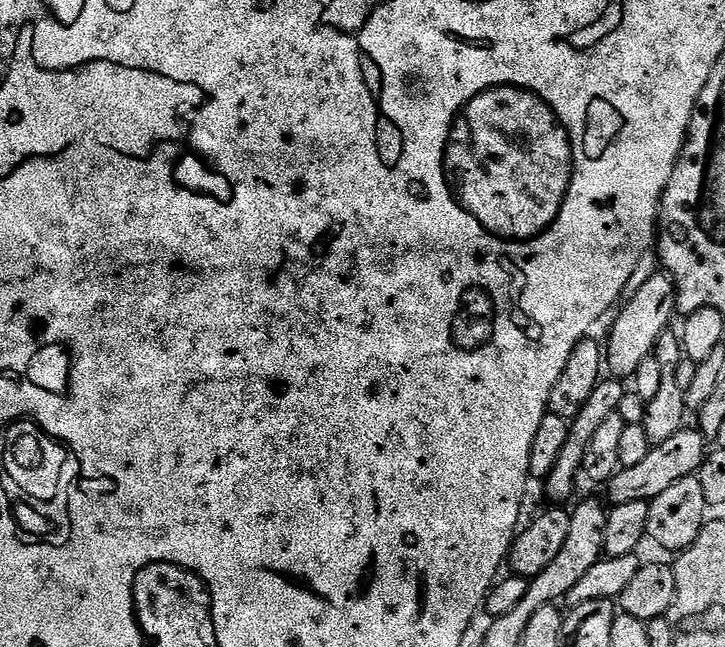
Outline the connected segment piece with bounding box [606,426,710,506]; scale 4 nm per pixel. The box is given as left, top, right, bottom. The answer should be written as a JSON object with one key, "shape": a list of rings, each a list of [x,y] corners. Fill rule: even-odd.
{"shape":[[[686,426],[678,430],[678,434],[666,438],[666,442],[653,444],[644,461],[637,462],[635,466],[621,468],[614,474],[614,478],[606,485],[609,500],[607,503],[615,506],[622,502],[651,502],[668,487],[674,486],[674,482],[682,482],[682,478],[697,475],[709,451],[709,441],[700,433],[699,427]]]}

